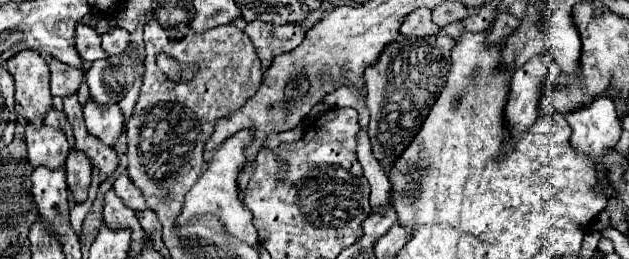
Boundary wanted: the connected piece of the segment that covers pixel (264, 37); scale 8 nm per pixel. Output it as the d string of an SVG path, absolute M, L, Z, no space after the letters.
M255 20L255 22L247 24L245 34L251 38L251 42L257 50L263 72L271 66L271 60L273 60L275 54L291 52L305 38L305 32L301 30L299 24L297 26L295 24L285 24L285 26L277 28L277 26L265 24L261 20Z

